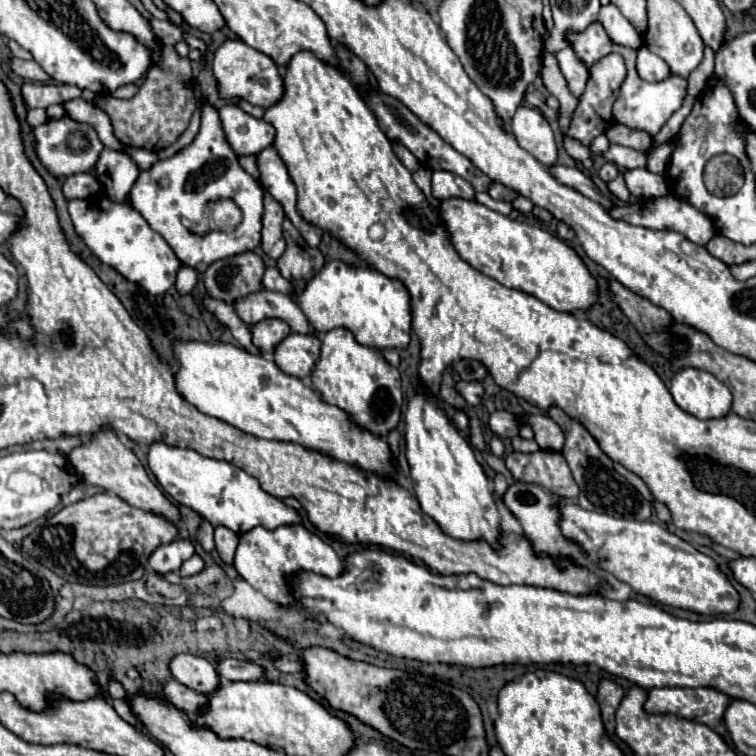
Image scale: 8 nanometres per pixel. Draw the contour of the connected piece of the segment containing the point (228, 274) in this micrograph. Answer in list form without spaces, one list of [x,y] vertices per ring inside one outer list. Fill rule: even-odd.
[[[245,251],[227,259],[219,259],[207,267],[203,281],[213,299],[235,303],[249,293],[261,289],[265,263],[257,253]]]

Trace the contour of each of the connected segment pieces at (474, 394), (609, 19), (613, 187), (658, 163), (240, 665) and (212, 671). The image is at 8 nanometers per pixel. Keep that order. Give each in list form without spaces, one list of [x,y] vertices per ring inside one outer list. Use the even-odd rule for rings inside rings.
[[[457,381],[457,383],[455,383],[455,389],[457,389],[457,393],[459,393],[469,405],[477,405],[477,403],[481,401],[481,397],[483,397],[483,385],[477,383],[477,381],[471,381],[471,383],[467,383],[467,381]]]
[[[603,5],[599,11],[599,23],[605,27],[605,31],[609,33],[609,37],[619,43],[619,45],[627,45],[633,49],[639,49],[643,39],[641,35],[635,31],[635,27],[621,15],[621,11],[615,5]]]
[[[623,173],[617,175],[617,179],[613,179],[609,183],[609,191],[619,199],[619,201],[629,201],[629,191],[627,191],[627,185],[623,181]]]
[[[663,143],[657,149],[653,149],[649,153],[649,167],[647,169],[653,171],[653,173],[663,175],[665,173],[665,167],[669,165],[669,155],[671,153],[673,153],[673,145],[671,143]]]
[[[223,659],[219,661],[219,675],[225,681],[259,681],[265,671],[261,665],[239,659]]]
[[[181,653],[181,655],[173,657],[173,663],[169,667],[173,671],[175,681],[179,681],[187,687],[193,687],[193,691],[201,691],[205,695],[215,693],[215,689],[221,683],[215,665],[211,661],[207,661],[205,657]]]

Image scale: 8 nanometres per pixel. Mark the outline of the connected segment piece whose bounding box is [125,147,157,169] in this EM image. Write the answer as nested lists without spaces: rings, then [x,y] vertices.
[[[125,149],[129,155],[133,155],[135,163],[141,167],[141,169],[149,169],[155,161],[157,161],[157,155],[153,151],[145,151],[145,149]]]

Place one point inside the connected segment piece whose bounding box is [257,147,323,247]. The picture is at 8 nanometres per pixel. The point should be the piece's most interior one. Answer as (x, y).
(273, 176)

